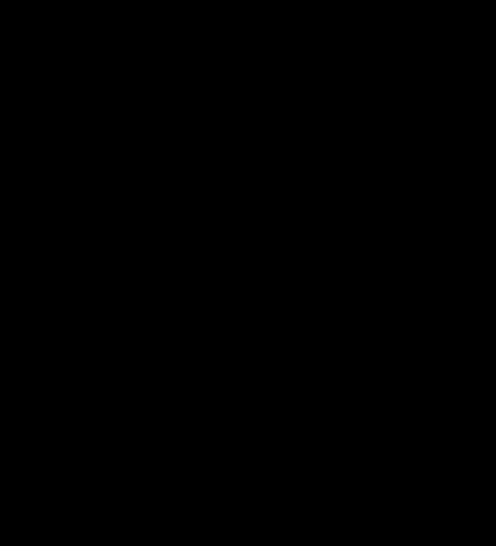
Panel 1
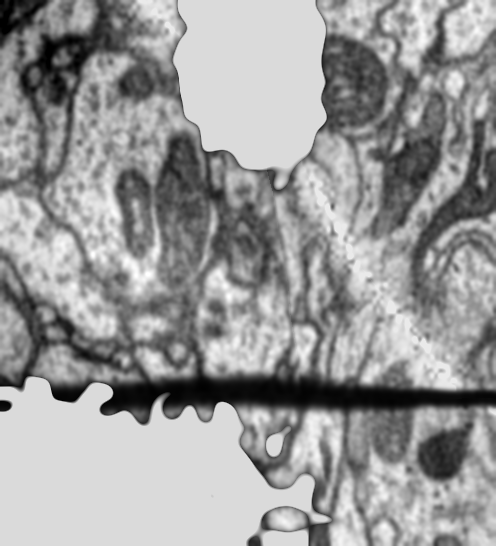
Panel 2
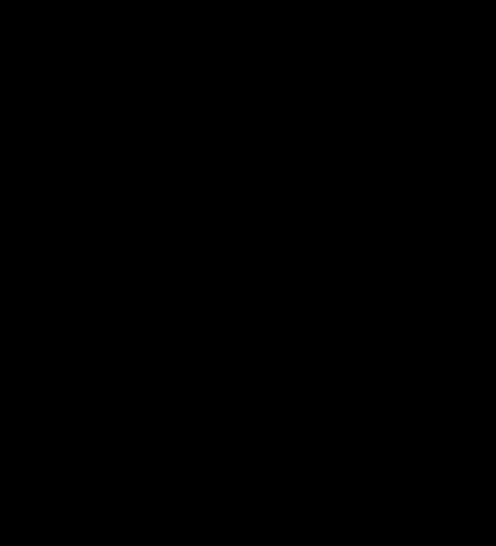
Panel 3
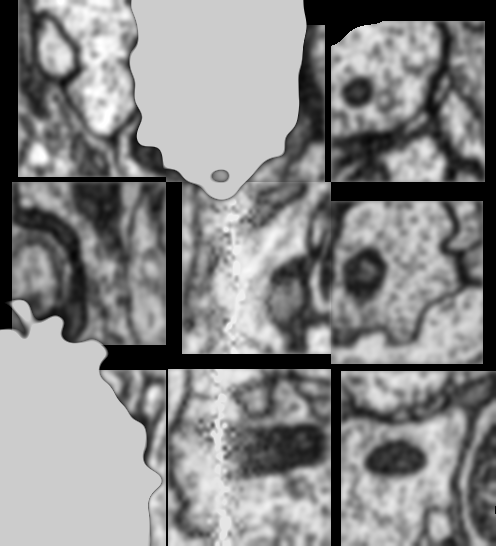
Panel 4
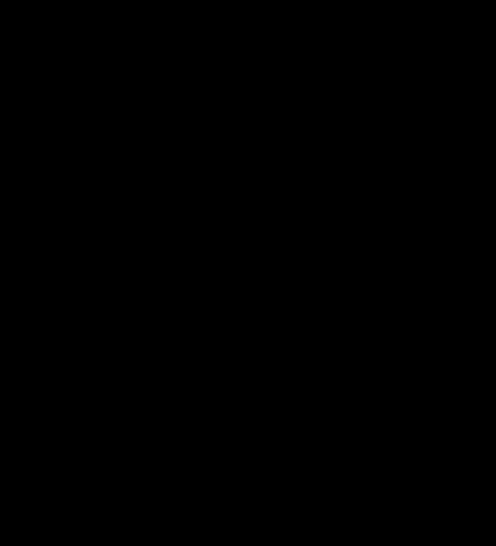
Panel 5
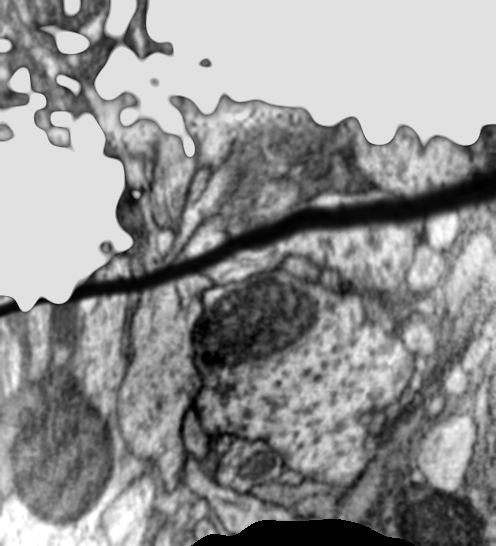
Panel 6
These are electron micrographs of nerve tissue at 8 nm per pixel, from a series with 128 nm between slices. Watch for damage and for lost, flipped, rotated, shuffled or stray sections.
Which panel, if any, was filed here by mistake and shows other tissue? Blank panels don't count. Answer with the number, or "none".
none

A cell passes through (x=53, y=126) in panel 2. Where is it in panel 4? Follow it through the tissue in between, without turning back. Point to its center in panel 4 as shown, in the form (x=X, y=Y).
(x=471, y=220)

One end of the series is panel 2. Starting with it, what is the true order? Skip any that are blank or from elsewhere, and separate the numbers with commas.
2, 4, 6

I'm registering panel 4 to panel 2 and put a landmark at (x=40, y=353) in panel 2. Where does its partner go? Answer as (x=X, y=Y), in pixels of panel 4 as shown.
(x=459, y=411)

